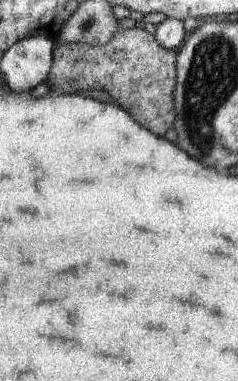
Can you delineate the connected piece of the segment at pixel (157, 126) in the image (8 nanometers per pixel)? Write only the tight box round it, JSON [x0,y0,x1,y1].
[47,28,177,137]

